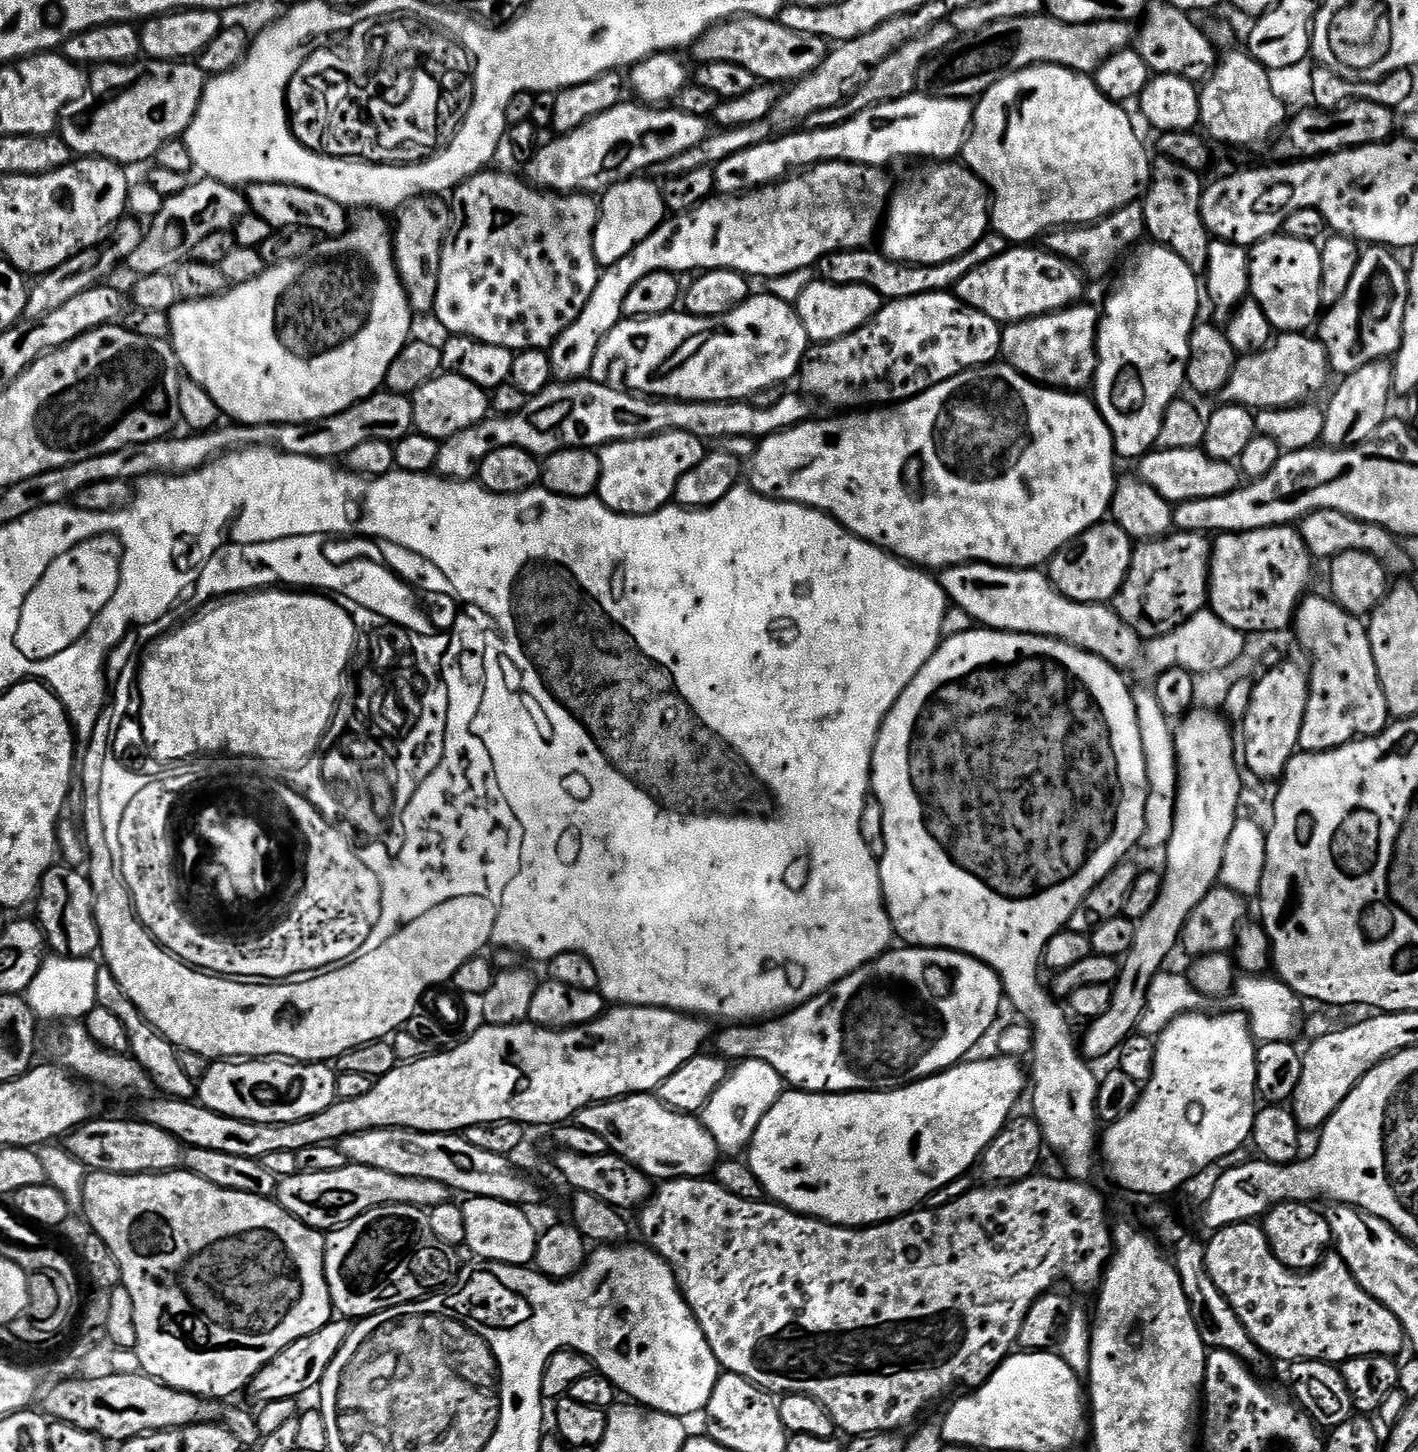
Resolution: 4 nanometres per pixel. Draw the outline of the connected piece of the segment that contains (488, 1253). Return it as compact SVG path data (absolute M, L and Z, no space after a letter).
M469 1196L463 1201L462 1207L464 1209L464 1221L466 1222L466 1238L464 1242L474 1250L476 1260L493 1260L503 1264L518 1264L521 1266L531 1265L535 1261L538 1228L532 1225L531 1218L524 1213L527 1211L521 1205L498 1202L494 1198Z

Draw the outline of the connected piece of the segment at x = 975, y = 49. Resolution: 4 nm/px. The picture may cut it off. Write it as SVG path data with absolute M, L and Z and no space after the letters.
M1041 14L1026 18L1002 18L990 26L982 26L977 32L957 35L953 44L930 56L918 70L917 89L929 96L949 96L950 98L979 97L990 86L994 86L1011 72L1021 72L1023 68L1034 68L1037 64L1057 64L1075 72L1095 74L1114 54L1125 51L1133 43L1134 28L1126 20L1095 20L1085 24L1071 24L1055 20L1053 16Z

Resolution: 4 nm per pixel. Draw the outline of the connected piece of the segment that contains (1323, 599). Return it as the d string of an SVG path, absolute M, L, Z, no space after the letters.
M1305 595L1296 609L1294 636L1312 659L1308 673L1306 718L1302 718L1299 751L1329 752L1366 736L1377 736L1390 723L1386 694L1378 682L1368 625L1336 603L1331 595Z

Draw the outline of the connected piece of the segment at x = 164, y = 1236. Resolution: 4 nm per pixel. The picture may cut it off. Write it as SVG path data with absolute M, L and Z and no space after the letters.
M187 1170L143 1172L141 1176L89 1171L84 1180L82 1216L100 1235L102 1242L110 1246L114 1258L118 1258L122 1287L130 1290L130 1298L134 1298L134 1330L138 1330L135 1350L141 1363L140 1372L161 1380L166 1386L203 1396L206 1400L227 1401L227 1396L232 1396L243 1388L245 1391L258 1374L258 1370L262 1370L266 1362L278 1358L278 1354L282 1354L286 1346L298 1342L298 1338L306 1338L322 1330L322 1326L334 1319L330 1286L324 1273L325 1233L291 1216L275 1199L238 1190L226 1190L222 1186L214 1186L214 1182L206 1182L206 1178L198 1178L198 1174Z

